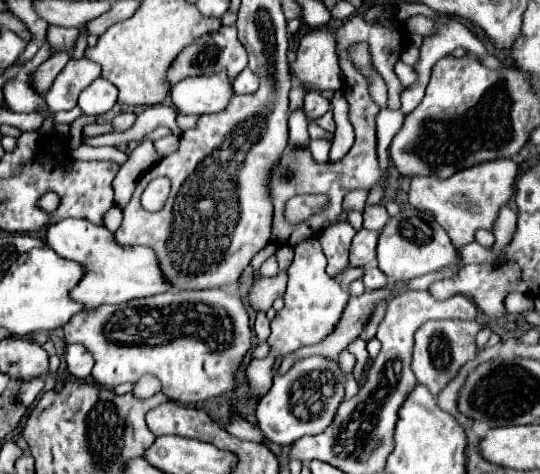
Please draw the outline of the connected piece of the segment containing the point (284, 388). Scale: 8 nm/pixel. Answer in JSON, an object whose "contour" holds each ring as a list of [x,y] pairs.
{"contour":[[[311,355],[295,361],[295,365],[283,373],[275,375],[273,387],[257,405],[257,421],[261,433],[279,445],[291,445],[305,435],[319,435],[335,419],[337,407],[345,397],[347,375],[341,369],[339,361]]]}

